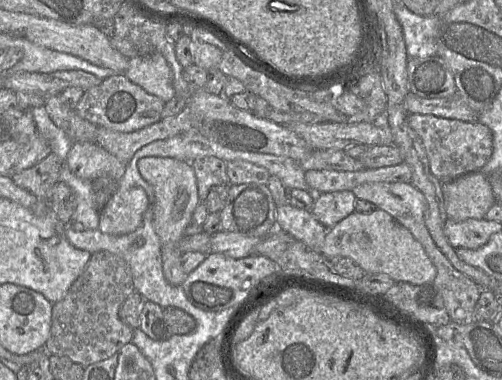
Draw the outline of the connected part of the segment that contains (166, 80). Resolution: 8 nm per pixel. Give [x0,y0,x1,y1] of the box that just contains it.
[124,53,175,103]

